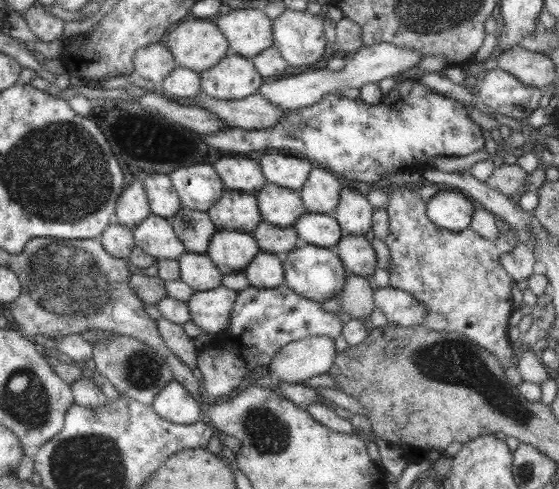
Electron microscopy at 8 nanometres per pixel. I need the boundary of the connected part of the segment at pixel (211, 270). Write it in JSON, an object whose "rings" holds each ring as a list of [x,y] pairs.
{"rings":[[[183,251],[177,259],[179,263],[179,278],[193,291],[207,291],[221,285],[223,274],[204,253]]]}

